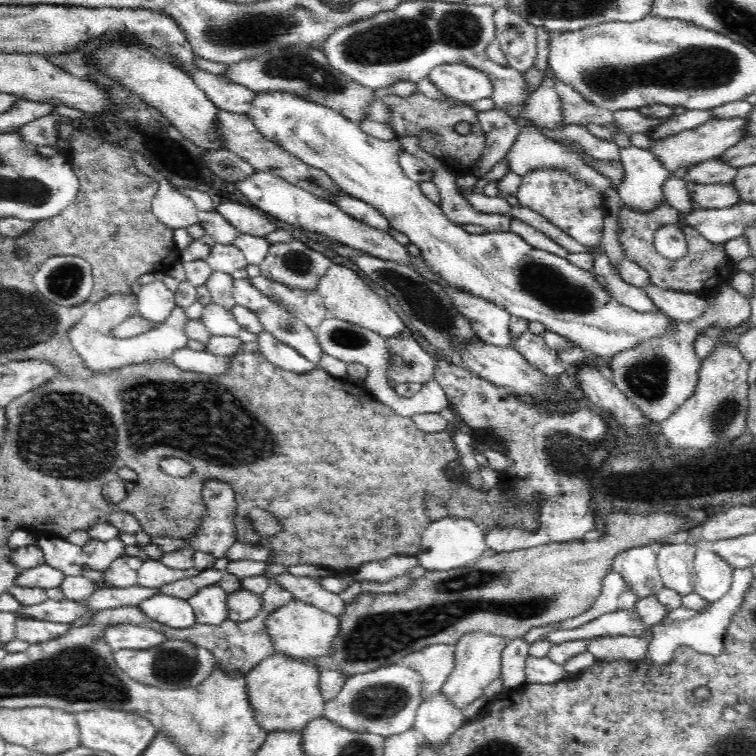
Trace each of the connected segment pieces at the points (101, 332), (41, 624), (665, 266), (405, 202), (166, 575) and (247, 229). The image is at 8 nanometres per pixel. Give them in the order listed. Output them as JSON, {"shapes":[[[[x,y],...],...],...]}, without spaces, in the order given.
{"shapes":[[[[134,294],[113,295],[88,310],[88,313],[82,316],[82,320],[79,320],[70,328],[69,339],[72,349],[89,370],[98,373],[100,370],[102,372],[104,370],[116,370],[116,368],[120,370],[124,366],[160,362],[160,360],[166,360],[165,358],[170,359],[175,350],[184,349],[187,346],[189,338],[188,335],[184,334],[184,328],[191,318],[188,318],[185,309],[178,304],[162,327],[156,327],[144,334],[126,339],[114,337],[112,328],[136,315],[137,312],[137,296],[134,296]]],[[[17,617],[15,638],[33,645],[53,638],[58,638],[61,634],[68,632],[68,629],[70,629],[70,624]]],[[[664,200],[660,206],[650,212],[630,209],[624,205],[619,212],[619,238],[624,249],[625,258],[638,264],[646,273],[650,274],[650,282],[660,288],[670,291],[693,293],[705,296],[716,290],[720,284],[725,284],[734,273],[725,244],[715,244],[707,240],[700,231],[692,226],[683,225],[683,234],[687,241],[687,254],[681,260],[669,260],[658,254],[655,249],[656,231],[667,225],[681,221],[681,212],[670,206]]],[[[285,90],[256,92],[251,102],[251,109],[247,113],[264,138],[280,145],[302,162],[323,170],[342,191],[374,206],[388,219],[394,229],[405,234],[410,239],[410,243],[420,249],[422,261],[430,267],[430,271],[436,277],[440,277],[447,282],[448,286],[452,286],[452,289],[492,302],[506,310],[512,317],[520,317],[529,322],[538,320],[544,324],[546,330],[576,342],[584,353],[602,356],[606,361],[622,350],[638,346],[650,338],[662,336],[668,330],[668,324],[672,320],[664,313],[636,312],[623,306],[610,295],[609,290],[597,283],[596,273],[581,270],[560,256],[536,249],[514,232],[468,234],[462,226],[457,226],[448,219],[441,205],[436,205],[422,193],[420,182],[410,180],[403,173],[398,162],[397,154],[402,149],[398,138],[394,140],[374,138],[366,134],[358,126],[358,122],[342,116],[329,106],[308,102],[297,94],[290,94]]],[[[147,559],[137,572],[137,584],[146,588],[160,588],[171,582],[196,576],[199,570],[195,566],[188,570],[176,570],[164,566],[159,560]]],[[[226,201],[214,208],[231,226],[238,228],[243,234],[266,238],[270,232],[278,230],[268,220],[266,214],[258,207],[240,204],[239,202]]]]}

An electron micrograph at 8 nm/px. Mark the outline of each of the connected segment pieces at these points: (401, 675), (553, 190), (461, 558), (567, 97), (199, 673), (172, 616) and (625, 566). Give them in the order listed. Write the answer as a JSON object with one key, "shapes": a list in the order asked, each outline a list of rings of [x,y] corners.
{"shapes":[[[[402,664],[381,666],[367,673],[352,675],[347,678],[342,690],[328,702],[325,702],[324,717],[336,725],[358,734],[374,734],[388,738],[394,734],[403,734],[411,730],[416,718],[416,710],[421,702],[422,675]]],[[[549,168],[530,170],[521,181],[517,194],[520,205],[542,214],[561,232],[567,232],[571,238],[588,249],[596,249],[601,244],[604,234],[603,191],[588,186],[565,170]]],[[[446,516],[440,520],[433,521],[424,530],[420,542],[420,552],[415,557],[416,564],[419,564],[427,571],[454,570],[471,565],[480,559],[486,551],[485,538],[486,533],[472,520]]],[[[555,80],[555,87],[562,101],[562,115],[564,115],[560,128],[567,124],[580,124],[585,127],[587,124],[608,126],[614,122],[612,111],[608,108],[596,107],[594,103],[584,98],[582,93],[572,89],[572,86],[564,81]]],[[[166,639],[161,645],[145,649],[120,649],[113,652],[114,660],[130,678],[162,690],[196,686],[214,670],[215,656],[203,646],[188,641]]],[[[160,594],[142,600],[138,607],[148,618],[172,628],[190,628],[197,623],[191,604],[181,598]]],[[[634,546],[620,552],[612,560],[611,570],[615,570],[629,584],[629,588],[637,594],[637,598],[656,595],[664,588],[658,570],[657,551],[655,546]]]]}

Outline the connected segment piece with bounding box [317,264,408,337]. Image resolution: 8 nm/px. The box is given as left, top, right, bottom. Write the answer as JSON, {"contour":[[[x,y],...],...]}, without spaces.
{"contour":[[[333,264],[333,266],[319,280],[317,294],[322,297],[328,310],[328,316],[351,322],[362,328],[367,328],[384,337],[397,337],[408,330],[408,325],[386,303],[386,300],[370,289],[366,279],[360,279],[356,272],[346,266]]]}

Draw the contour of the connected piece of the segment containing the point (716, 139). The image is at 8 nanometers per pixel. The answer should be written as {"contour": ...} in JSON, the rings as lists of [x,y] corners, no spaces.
{"contour":[[[727,118],[727,119],[712,119],[704,122],[702,126],[692,130],[684,130],[671,137],[659,139],[653,142],[650,151],[658,156],[664,167],[670,171],[680,169],[683,166],[700,164],[701,162],[719,158],[740,140],[746,138],[746,128],[748,128],[748,118]]]}

